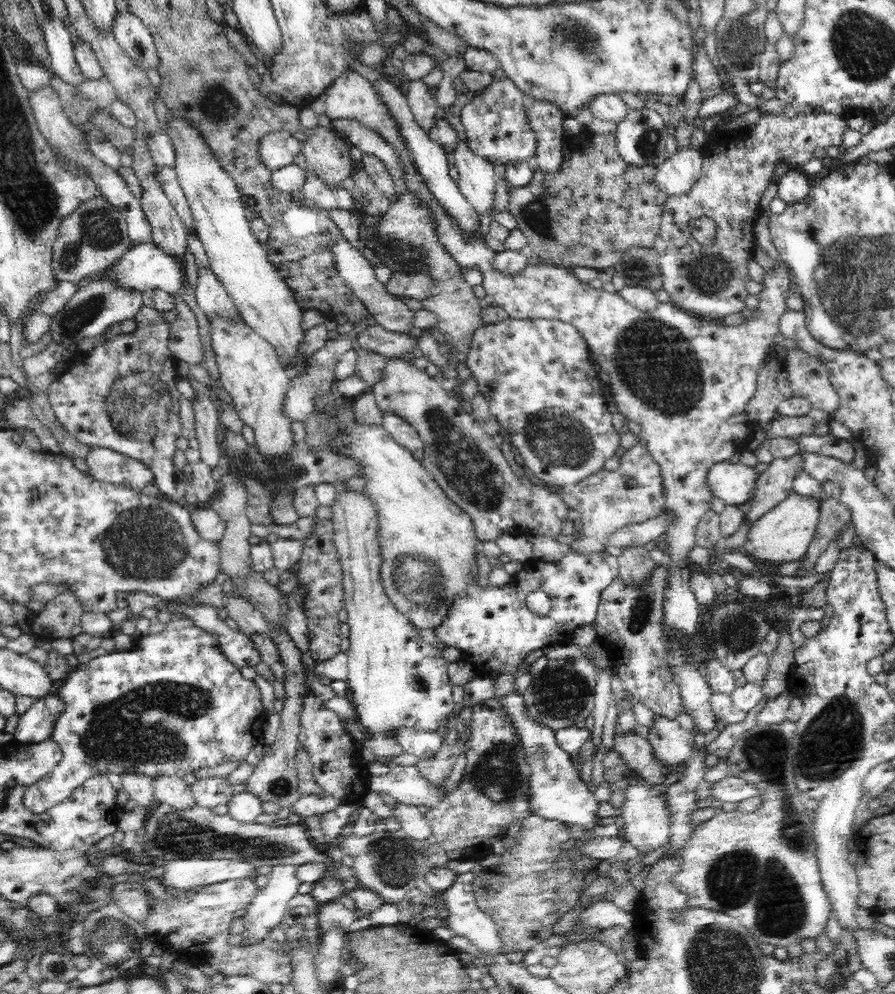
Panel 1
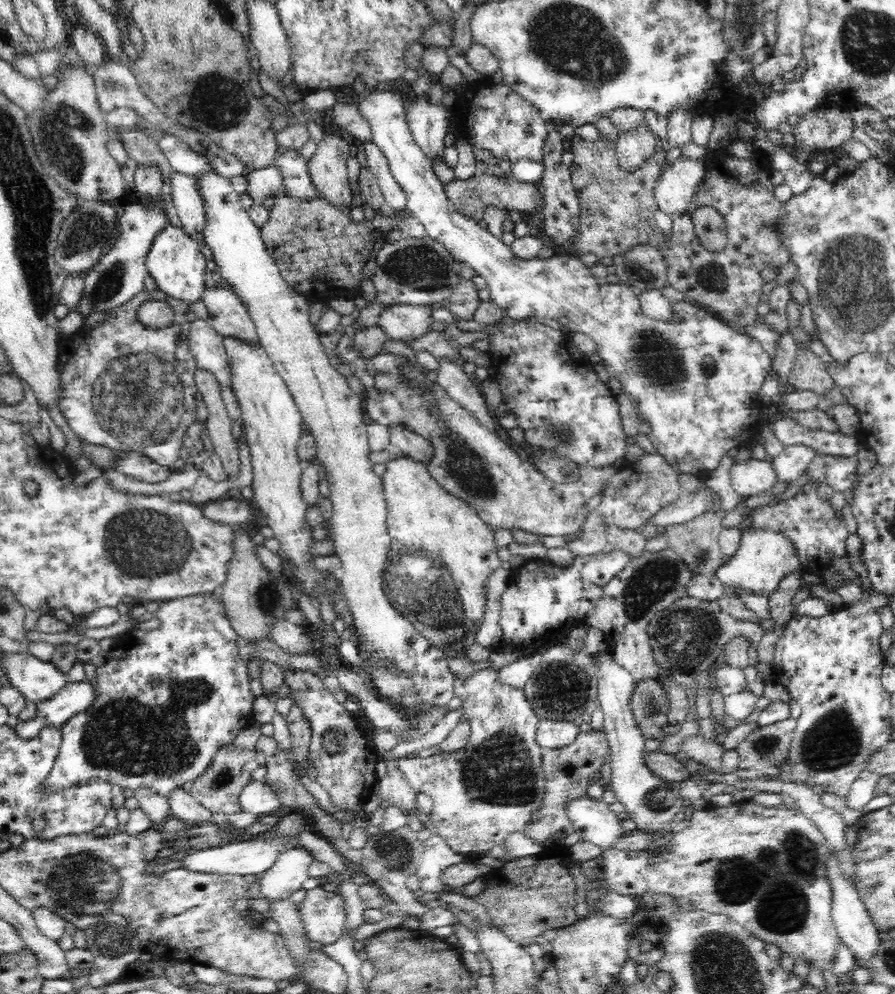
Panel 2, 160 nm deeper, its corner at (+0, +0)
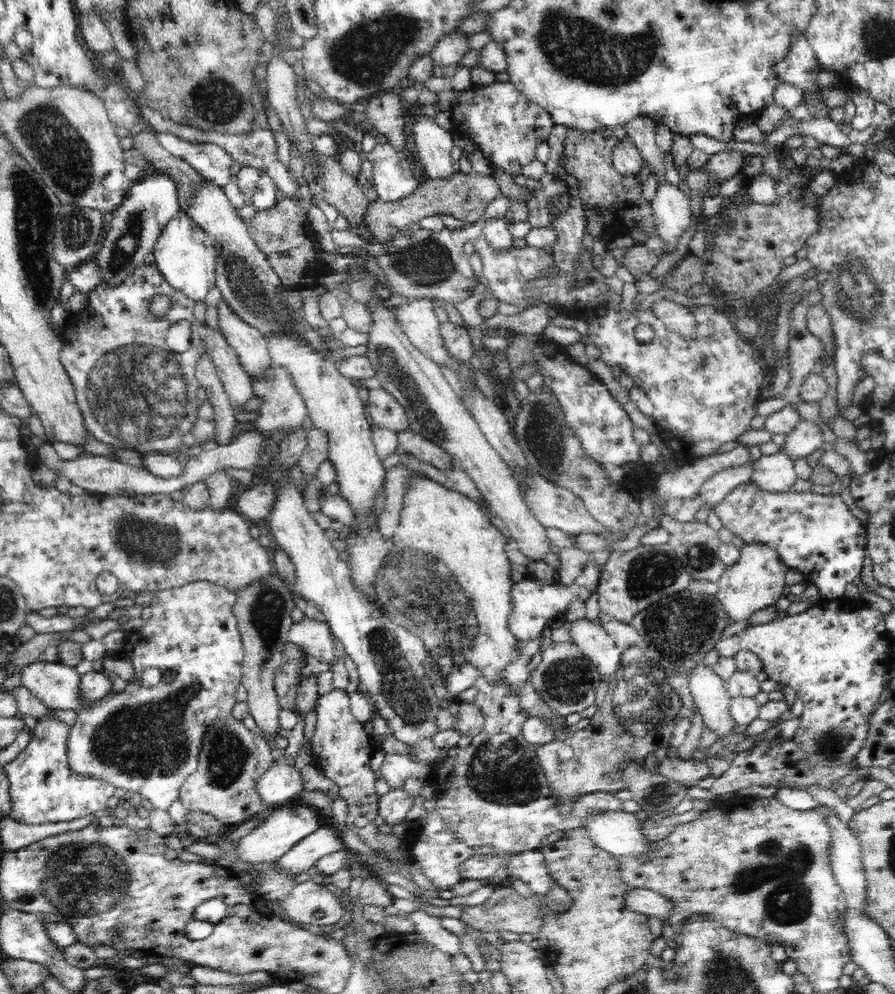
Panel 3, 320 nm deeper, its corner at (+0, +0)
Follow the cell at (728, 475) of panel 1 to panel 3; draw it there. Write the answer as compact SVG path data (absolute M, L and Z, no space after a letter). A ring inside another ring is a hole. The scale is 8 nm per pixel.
M780 450L772 455L762 455L755 460L750 482L754 482L765 492L790 491L799 480L794 469L794 461Z

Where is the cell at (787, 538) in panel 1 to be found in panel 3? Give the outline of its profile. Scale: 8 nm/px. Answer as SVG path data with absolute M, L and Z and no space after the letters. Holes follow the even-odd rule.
M757 542L754 544L744 543L740 558L734 564L726 566L722 576L717 580L719 589L715 597L720 601L732 623L747 621L760 608L784 603L782 600L782 592L786 586L784 577L789 569L789 566L781 561L775 548Z

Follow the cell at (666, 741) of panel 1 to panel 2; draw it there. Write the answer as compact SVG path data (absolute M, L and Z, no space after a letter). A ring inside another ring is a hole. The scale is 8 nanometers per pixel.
M696 734L681 742L678 750L684 750L686 756L708 766L711 772L722 773L722 755L725 752L722 744L715 741L705 741Z

